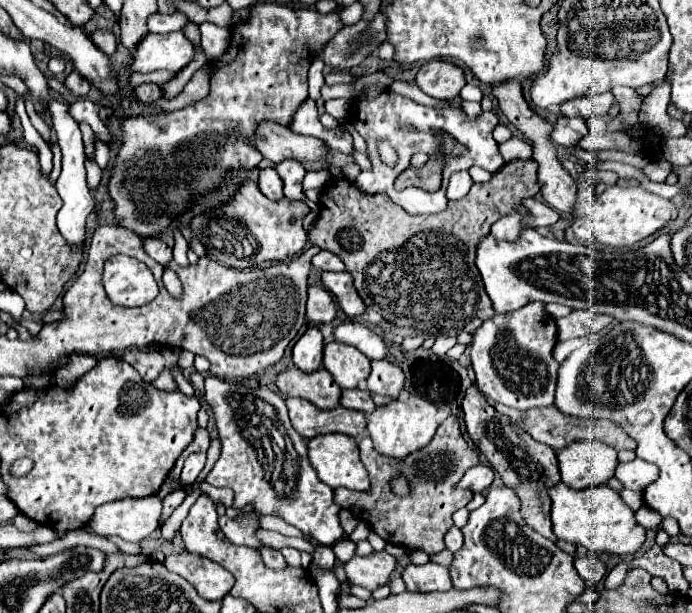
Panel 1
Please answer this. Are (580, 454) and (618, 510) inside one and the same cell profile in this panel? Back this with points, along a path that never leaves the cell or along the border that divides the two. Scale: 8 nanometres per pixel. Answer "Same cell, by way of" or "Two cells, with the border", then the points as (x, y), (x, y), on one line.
Two cells, with the border (562, 481), (565, 484), (567, 484), (567, 486), (570, 486), (575, 490), (585, 490), (585, 488), (596, 488), (597, 486), (607, 485)

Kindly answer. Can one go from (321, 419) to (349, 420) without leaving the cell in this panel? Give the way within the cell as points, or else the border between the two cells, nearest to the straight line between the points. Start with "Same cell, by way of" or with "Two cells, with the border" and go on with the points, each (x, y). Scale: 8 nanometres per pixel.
Same cell, by way of (335, 416)

